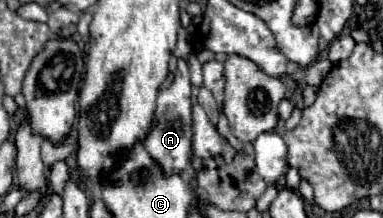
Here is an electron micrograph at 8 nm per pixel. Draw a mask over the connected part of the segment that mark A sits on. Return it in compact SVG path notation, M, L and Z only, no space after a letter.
M179 58L177 62L173 84L165 90L159 90L153 124L143 144L167 174L183 172L187 168L191 158L191 82L189 82L189 62L185 58Z

